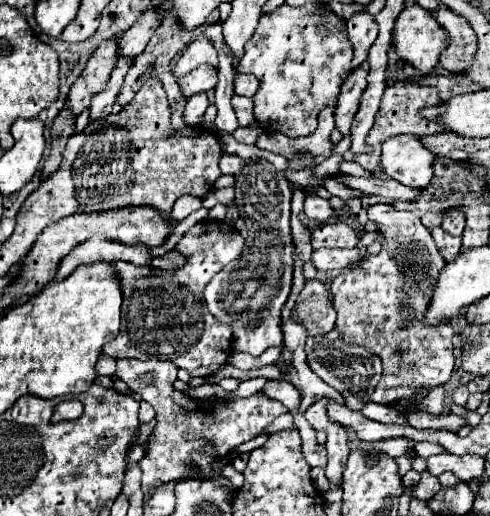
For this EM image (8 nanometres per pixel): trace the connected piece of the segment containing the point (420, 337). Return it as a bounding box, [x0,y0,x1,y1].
[330,205,454,405]

